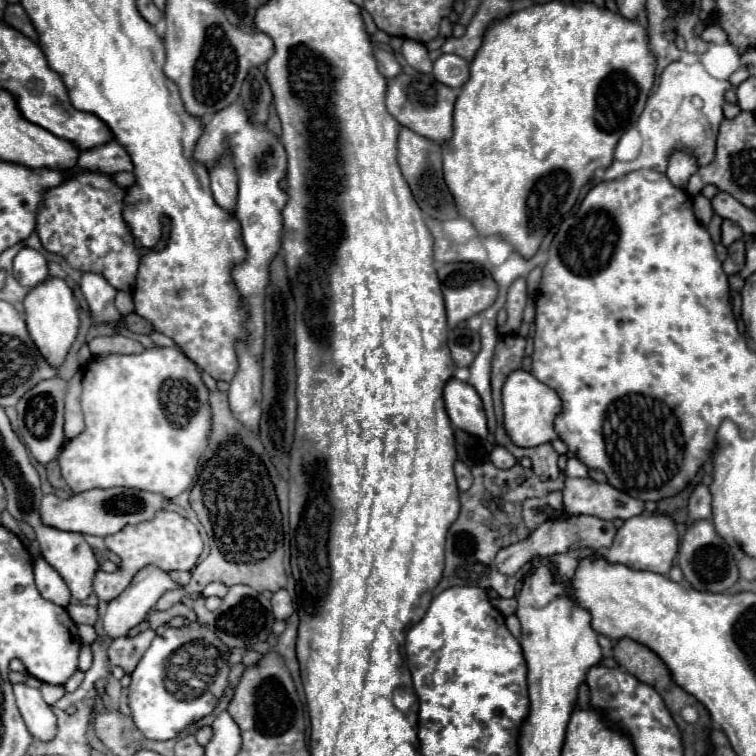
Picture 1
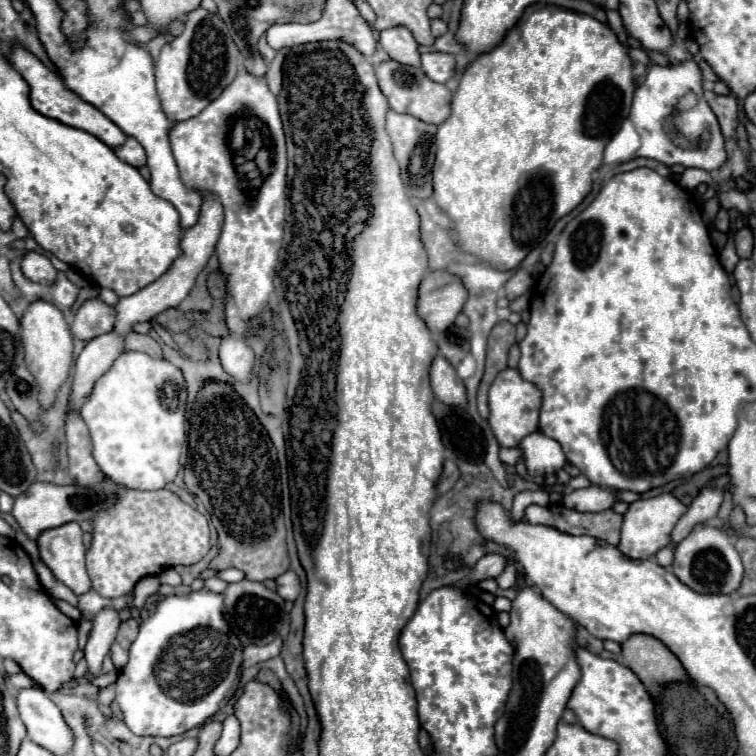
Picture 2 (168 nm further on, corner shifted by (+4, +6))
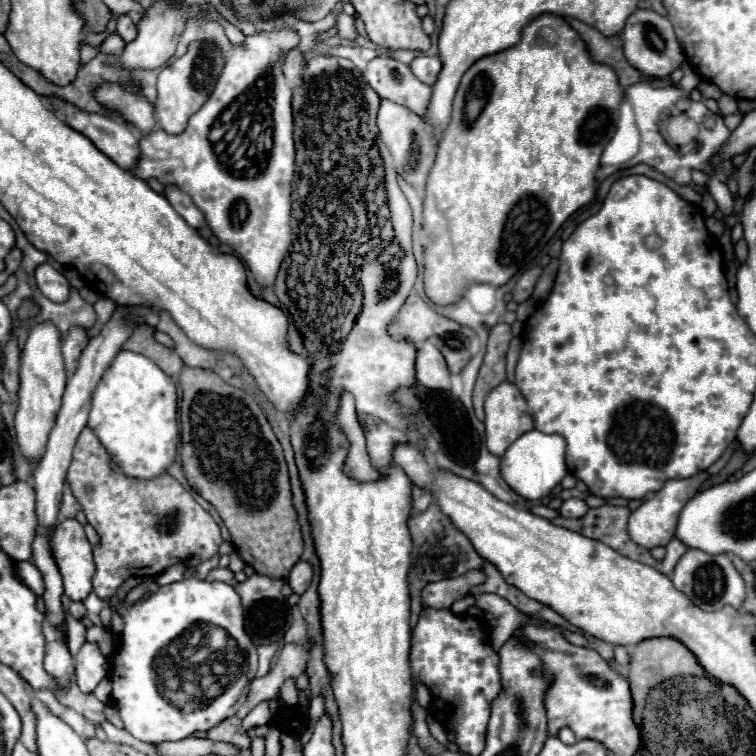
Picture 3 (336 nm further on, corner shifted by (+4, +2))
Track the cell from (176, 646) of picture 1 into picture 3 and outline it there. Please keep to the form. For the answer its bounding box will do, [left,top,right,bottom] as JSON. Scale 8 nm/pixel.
[111,578,257,744]

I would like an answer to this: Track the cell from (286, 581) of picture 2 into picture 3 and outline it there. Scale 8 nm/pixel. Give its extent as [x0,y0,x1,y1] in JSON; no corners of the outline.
[289,560,313,594]

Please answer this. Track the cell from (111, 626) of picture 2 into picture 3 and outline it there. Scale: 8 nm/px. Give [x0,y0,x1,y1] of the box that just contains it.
[75,642,107,694]

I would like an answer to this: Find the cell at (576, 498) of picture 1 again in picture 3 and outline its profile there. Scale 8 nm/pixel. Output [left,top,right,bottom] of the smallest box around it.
[559,498,587,518]

